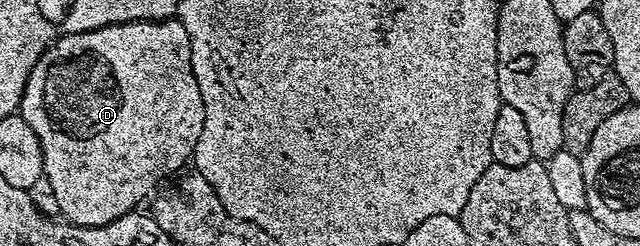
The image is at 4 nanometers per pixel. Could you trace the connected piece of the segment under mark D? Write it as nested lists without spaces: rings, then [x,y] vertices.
[[[177,17],[153,23],[118,23],[85,33],[73,35],[60,34],[59,38],[48,47],[47,51],[33,65],[27,84],[23,90],[23,100],[19,102],[18,114],[28,123],[29,129],[40,143],[43,154],[43,176],[45,184],[51,190],[55,203],[66,222],[77,227],[104,227],[117,217],[130,215],[135,207],[162,179],[175,175],[183,166],[192,162],[197,145],[197,137],[203,128],[203,102],[195,90],[195,78],[191,72],[191,50],[187,48],[185,25]]]

